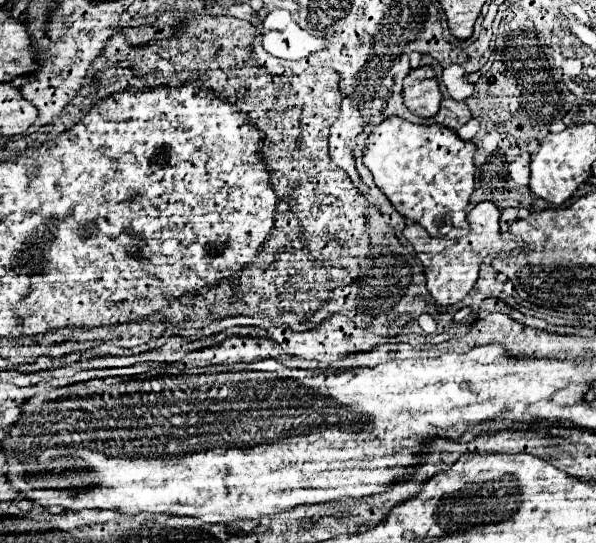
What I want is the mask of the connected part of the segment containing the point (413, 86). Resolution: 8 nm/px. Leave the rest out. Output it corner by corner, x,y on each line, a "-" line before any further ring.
423,66
409,72
403,82
403,98
405,106
421,118
431,118
439,112
441,92
431,66

